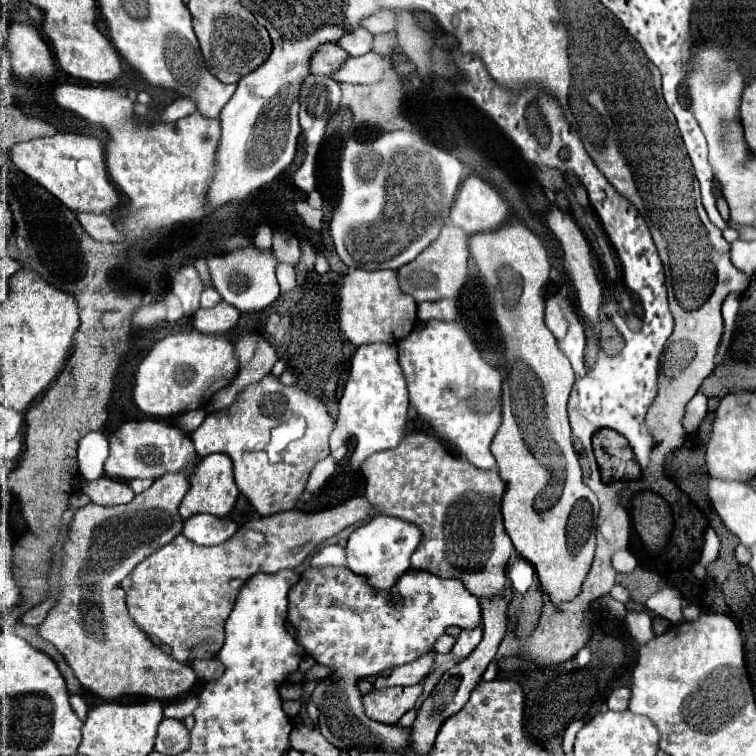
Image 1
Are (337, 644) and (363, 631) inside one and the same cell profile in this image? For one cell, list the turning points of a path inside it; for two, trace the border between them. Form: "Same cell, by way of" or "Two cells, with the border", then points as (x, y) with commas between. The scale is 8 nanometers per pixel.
Same cell, by way of (350, 641)

